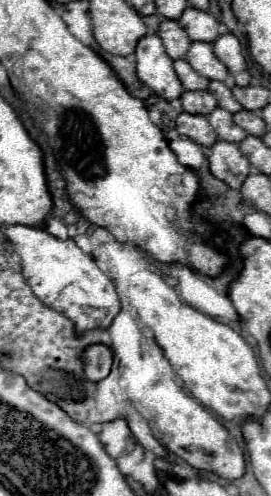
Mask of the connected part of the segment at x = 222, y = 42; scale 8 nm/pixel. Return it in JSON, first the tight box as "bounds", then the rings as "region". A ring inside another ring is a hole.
{"bounds":[212,33,250,87],"region":[[[226,33],[226,35],[220,35],[214,43],[212,43],[214,51],[216,51],[216,57],[230,69],[230,73],[234,75],[236,79],[236,85],[244,87],[250,83],[250,75],[246,71],[246,61],[244,61],[244,55],[242,55],[242,49],[240,49],[240,41],[232,35],[232,33]]]}

